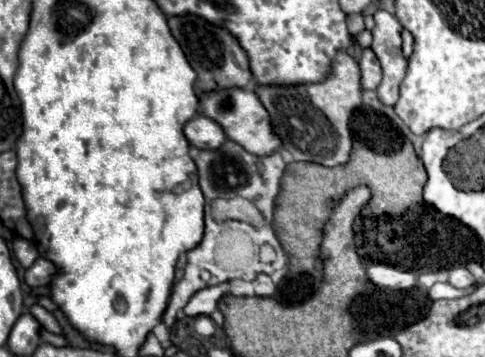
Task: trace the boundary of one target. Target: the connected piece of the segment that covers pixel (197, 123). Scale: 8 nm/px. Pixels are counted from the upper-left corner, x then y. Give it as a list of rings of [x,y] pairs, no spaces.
[[[204,115],[190,119],[184,127],[184,135],[190,141],[190,145],[198,149],[218,149],[226,141],[222,127]]]

